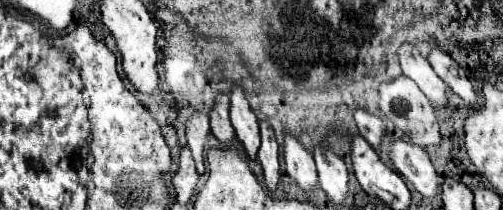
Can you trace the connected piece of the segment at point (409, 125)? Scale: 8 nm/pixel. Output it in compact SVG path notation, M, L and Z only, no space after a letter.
M399 75L399 77L395 77L389 83L381 83L381 87L379 87L379 109L415 145L419 145L419 147L431 147L431 145L437 145L441 141L441 133L439 133L439 123L437 123L437 117L435 117L435 109L429 103L429 99L423 95L423 91L409 77Z

